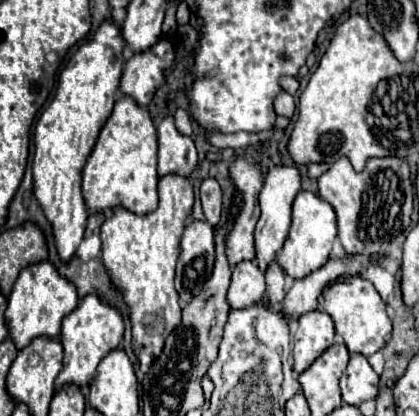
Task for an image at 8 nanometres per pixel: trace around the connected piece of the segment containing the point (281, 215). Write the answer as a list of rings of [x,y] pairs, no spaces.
[[[275,166],[265,176],[265,184],[259,192],[259,206],[261,206],[261,218],[255,226],[255,258],[259,270],[267,270],[267,266],[277,258],[277,252],[283,248],[283,242],[289,234],[291,226],[291,204],[301,190],[301,176],[295,166]]]

